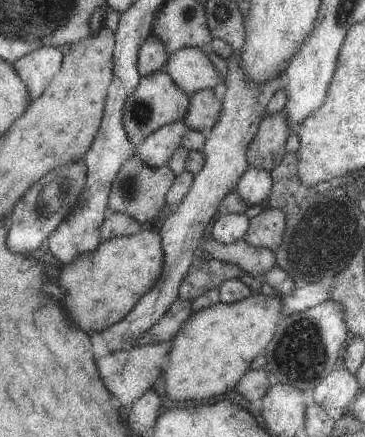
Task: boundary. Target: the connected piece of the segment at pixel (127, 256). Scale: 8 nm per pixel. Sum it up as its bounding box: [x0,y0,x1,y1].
[59,226,165,336]

